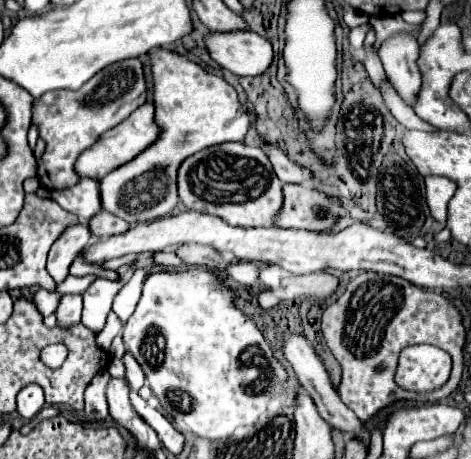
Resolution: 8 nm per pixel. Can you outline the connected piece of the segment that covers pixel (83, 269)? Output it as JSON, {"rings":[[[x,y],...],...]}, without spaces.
{"rings":[[[78,255],[78,257],[74,259],[72,267],[70,267],[70,275],[84,276],[88,274],[94,274],[98,277],[103,277],[114,281],[120,279],[116,271],[104,269],[102,263],[98,263],[98,265],[94,265],[94,263],[88,263],[88,261],[84,259],[84,255]]]}

